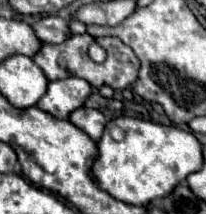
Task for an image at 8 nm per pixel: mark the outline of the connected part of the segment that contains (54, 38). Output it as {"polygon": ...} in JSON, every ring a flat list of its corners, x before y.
{"polygon":[[42,17,40,21,32,23,32,29,40,41,46,43,62,43,66,37,70,37,70,29,64,19,60,17]]}

